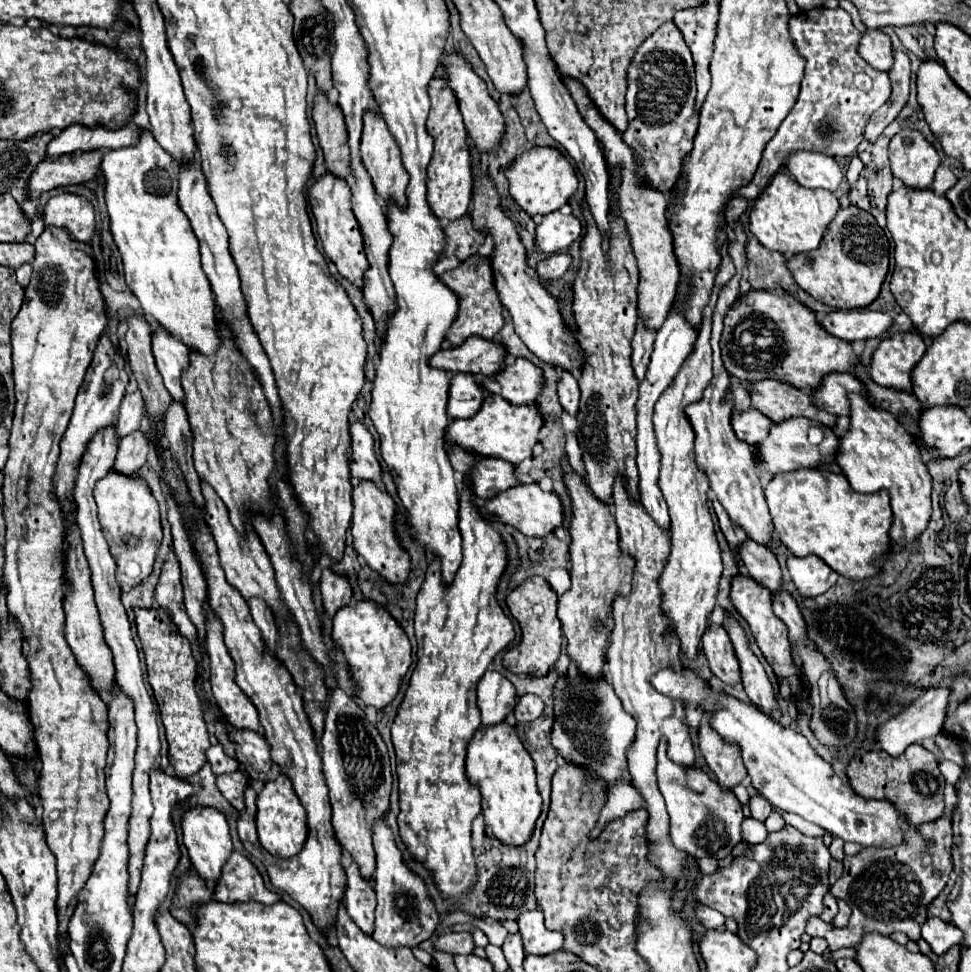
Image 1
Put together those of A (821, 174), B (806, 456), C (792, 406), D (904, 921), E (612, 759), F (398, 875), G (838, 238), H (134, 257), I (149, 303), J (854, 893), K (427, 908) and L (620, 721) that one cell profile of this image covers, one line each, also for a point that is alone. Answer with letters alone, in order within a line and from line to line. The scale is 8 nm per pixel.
A
B
C
D J
E L
F K
G
H I

